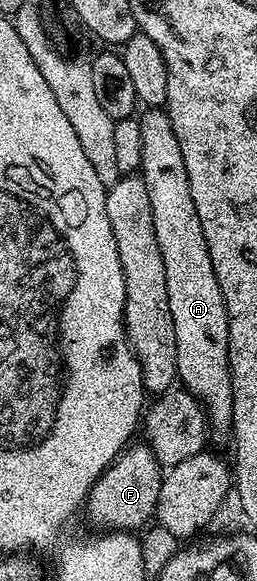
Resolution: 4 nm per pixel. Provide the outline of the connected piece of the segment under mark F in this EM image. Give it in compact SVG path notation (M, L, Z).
M138 441L127 445L114 463L98 477L86 497L84 514L90 517L92 525L102 526L98 528L103 531L138 532L155 517L164 467L154 455L154 449L145 441Z

